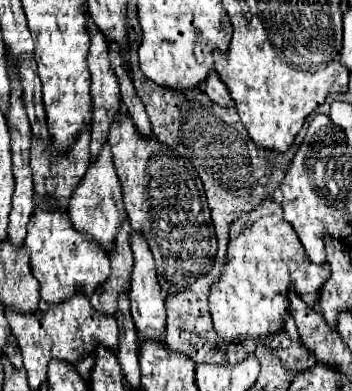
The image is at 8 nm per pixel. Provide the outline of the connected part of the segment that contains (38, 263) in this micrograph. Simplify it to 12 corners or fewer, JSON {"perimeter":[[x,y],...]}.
{"perimeter":[[56,197],[34,205],[26,245],[46,303],[104,283],[104,247]]}

